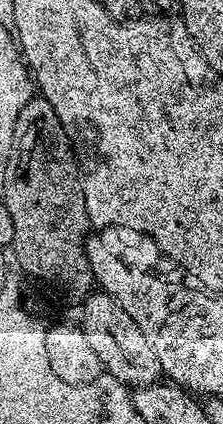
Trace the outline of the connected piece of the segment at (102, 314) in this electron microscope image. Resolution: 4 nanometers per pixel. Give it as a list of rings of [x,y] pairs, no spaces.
[[[92,292],[82,299],[83,322],[81,329],[89,340],[89,345],[97,351],[97,360],[101,360],[104,371],[128,388],[154,386],[164,377],[161,360],[153,353],[149,340],[137,328],[137,323],[117,300],[102,292]]]

